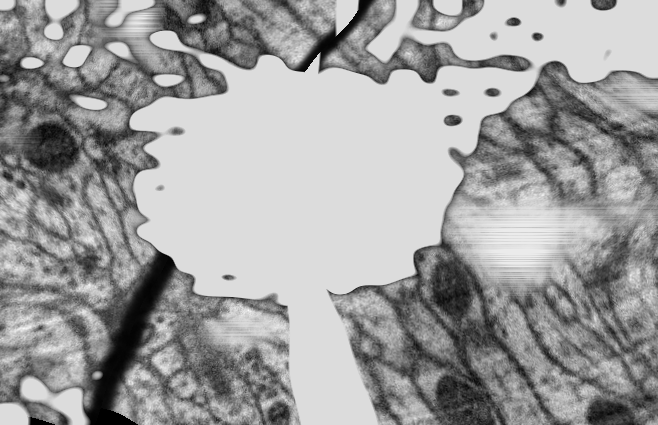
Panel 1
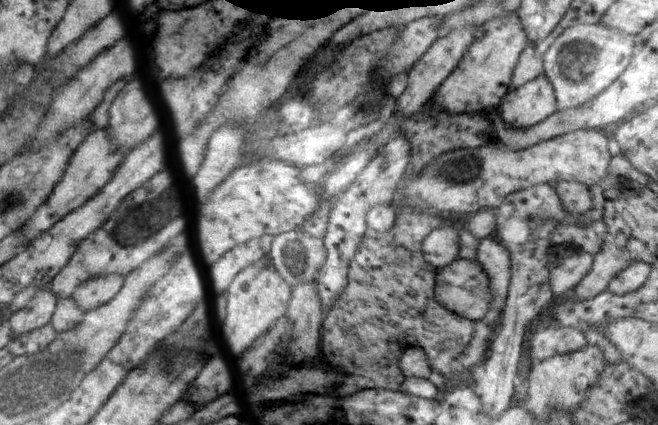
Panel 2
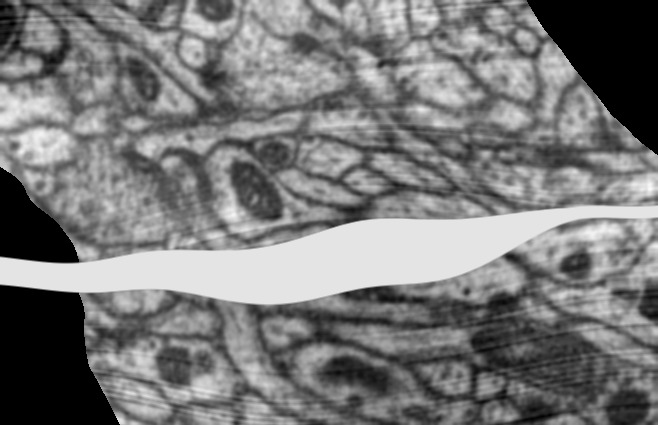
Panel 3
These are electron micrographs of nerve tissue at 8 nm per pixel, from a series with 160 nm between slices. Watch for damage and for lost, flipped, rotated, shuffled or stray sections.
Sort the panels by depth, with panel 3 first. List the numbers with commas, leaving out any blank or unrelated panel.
3, 2, 1

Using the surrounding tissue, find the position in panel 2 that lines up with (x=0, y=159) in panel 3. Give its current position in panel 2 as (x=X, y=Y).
(x=476, y=0)

